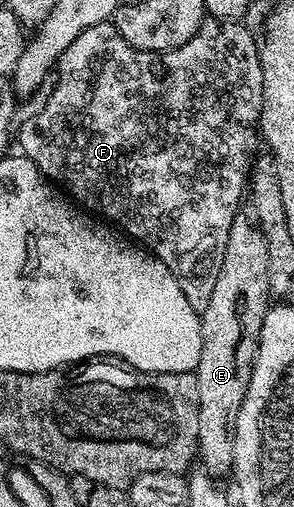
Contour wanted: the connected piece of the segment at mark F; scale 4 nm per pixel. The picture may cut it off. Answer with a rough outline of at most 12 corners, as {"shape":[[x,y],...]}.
{"shape":[[244,22],[67,45],[20,154],[207,309],[259,147]]}

